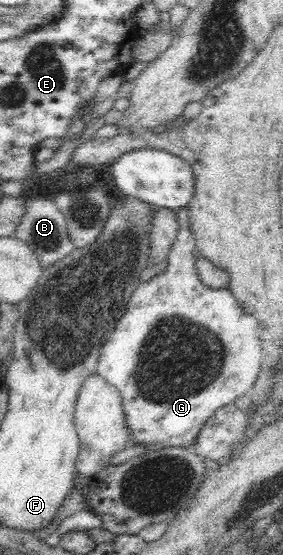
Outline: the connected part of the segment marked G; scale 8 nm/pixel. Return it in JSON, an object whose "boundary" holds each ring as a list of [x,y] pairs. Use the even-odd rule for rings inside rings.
{"boundary":[[[187,207],[177,208],[175,215],[179,221],[179,230],[176,234],[176,241],[170,248],[167,259],[167,267],[160,274],[151,277],[148,281],[139,282],[139,286],[133,291],[131,298],[128,300],[127,308],[117,321],[109,340],[103,344],[100,350],[100,358],[97,361],[97,374],[106,382],[113,386],[120,394],[123,402],[123,413],[127,431],[129,431],[129,446],[137,445],[139,447],[167,448],[181,447],[191,449],[191,446],[197,441],[198,433],[203,429],[210,416],[219,411],[227,404],[235,403],[240,397],[246,395],[257,382],[257,376],[261,370],[262,350],[260,345],[259,332],[260,328],[257,319],[252,314],[247,314],[240,307],[238,300],[228,291],[227,288],[213,289],[205,286],[197,274],[196,259],[196,242],[188,223]]]}

